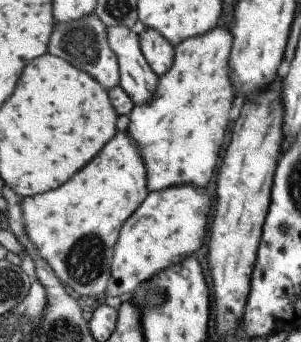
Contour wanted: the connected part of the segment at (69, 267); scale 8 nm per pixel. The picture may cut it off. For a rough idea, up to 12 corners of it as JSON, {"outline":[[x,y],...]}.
{"outline":[[129,134],[21,200],[68,290],[105,292],[118,231],[146,198]]}

